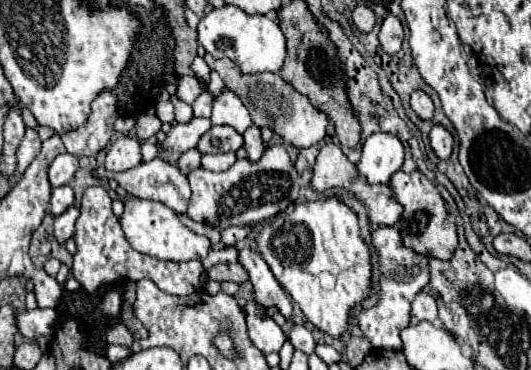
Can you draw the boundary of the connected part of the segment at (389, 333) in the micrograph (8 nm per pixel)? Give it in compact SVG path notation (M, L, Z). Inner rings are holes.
M394 227L372 229L372 245L378 251L378 269L380 269L380 295L374 307L362 307L358 313L358 327L368 337L374 349L402 349L400 331L410 323L410 303L414 295L428 285L428 257L414 253L402 245L400 233Z

